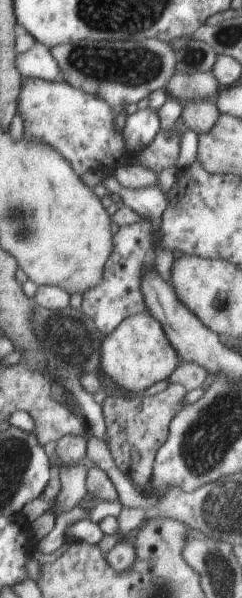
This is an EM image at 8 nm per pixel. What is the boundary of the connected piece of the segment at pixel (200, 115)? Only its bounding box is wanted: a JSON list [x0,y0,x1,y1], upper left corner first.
[183,99,221,135]

